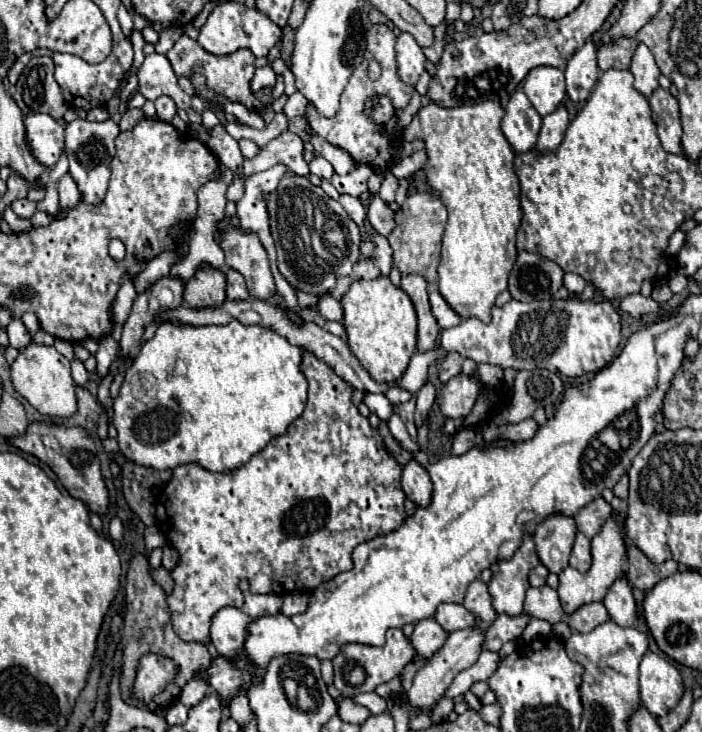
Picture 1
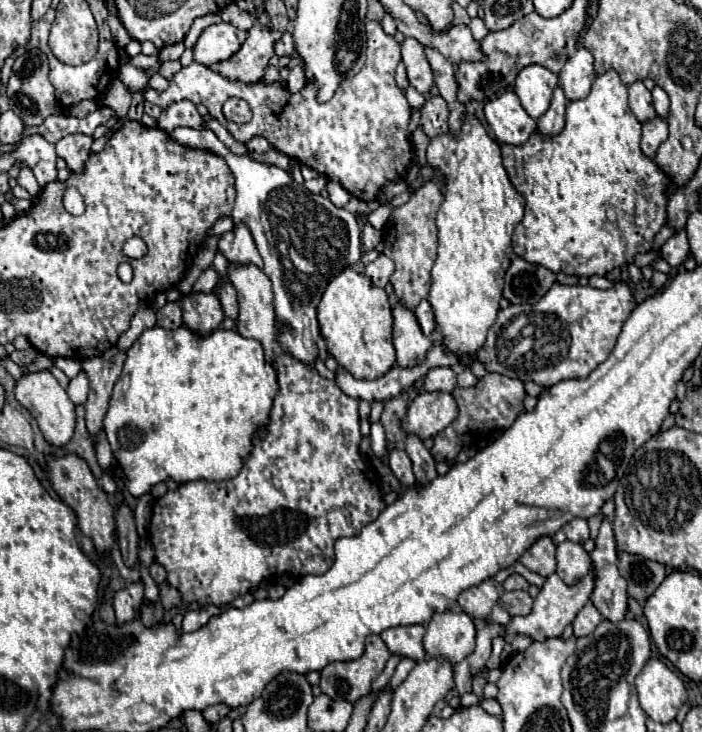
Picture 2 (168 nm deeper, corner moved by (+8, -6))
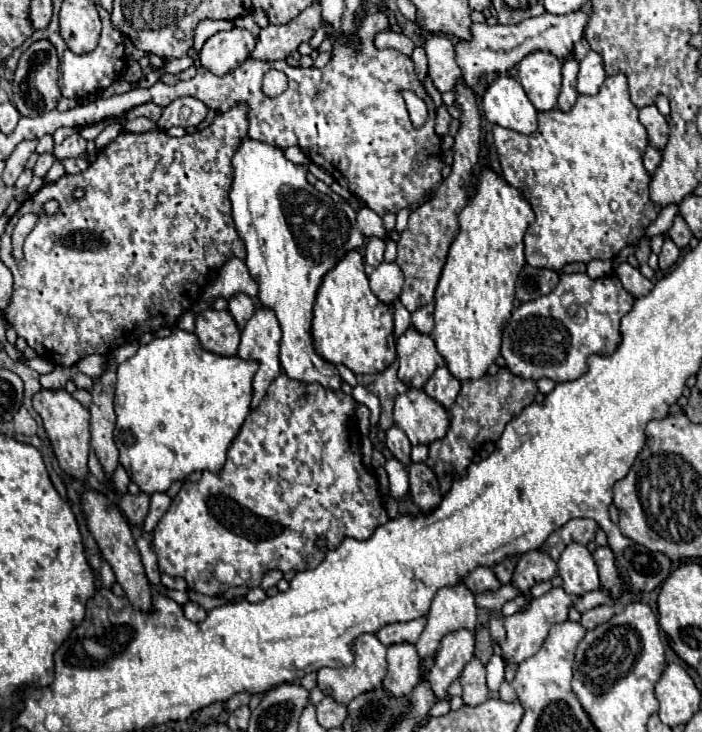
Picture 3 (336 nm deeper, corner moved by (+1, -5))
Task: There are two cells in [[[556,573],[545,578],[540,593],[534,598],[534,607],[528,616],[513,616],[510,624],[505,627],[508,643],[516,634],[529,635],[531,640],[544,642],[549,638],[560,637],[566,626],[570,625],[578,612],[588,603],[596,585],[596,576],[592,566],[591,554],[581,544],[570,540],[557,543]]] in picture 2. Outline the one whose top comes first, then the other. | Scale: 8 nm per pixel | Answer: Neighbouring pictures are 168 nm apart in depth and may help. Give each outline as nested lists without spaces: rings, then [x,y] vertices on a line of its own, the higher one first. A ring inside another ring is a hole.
[[[570,540],[557,543],[556,560],[556,573],[568,585],[577,584],[588,575],[592,566],[591,554],[586,552],[581,544]]]
[[[591,566],[588,575],[580,579],[577,584],[568,585],[561,580],[558,573],[545,578],[546,581],[541,587],[540,593],[534,598],[534,607],[531,608],[528,616],[513,616],[510,624],[505,627],[506,639],[508,643],[512,641],[516,634],[529,635],[531,640],[544,642],[549,638],[560,637],[566,626],[570,625],[578,612],[588,603],[596,585],[594,567]]]

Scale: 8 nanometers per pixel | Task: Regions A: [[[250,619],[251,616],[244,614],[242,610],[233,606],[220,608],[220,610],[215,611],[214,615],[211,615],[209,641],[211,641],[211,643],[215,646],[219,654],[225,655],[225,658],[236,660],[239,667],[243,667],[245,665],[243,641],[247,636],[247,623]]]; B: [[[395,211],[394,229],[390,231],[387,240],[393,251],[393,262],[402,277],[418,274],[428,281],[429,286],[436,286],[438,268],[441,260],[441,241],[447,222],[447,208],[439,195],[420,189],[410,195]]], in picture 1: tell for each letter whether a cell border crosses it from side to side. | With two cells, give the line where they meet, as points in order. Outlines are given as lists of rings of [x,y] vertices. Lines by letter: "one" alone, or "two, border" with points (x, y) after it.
A: one
B: one

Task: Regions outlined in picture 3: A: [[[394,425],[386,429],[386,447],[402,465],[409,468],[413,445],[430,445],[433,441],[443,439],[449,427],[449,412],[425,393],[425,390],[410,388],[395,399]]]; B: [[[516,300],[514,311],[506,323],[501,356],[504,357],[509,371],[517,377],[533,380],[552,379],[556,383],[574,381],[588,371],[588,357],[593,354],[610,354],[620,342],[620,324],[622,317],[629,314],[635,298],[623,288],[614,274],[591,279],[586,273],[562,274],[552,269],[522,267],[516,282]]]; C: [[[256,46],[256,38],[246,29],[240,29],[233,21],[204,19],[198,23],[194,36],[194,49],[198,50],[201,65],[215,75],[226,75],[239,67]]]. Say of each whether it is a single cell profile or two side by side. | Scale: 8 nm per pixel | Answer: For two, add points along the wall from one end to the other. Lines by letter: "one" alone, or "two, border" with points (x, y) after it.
A: two, border (394, 424), (404, 432), (411, 446)
B: two, border (560, 273), (558, 283), (546, 294), (542, 294), (532, 300), (517, 303)
C: two, border (236, 26), (229, 30), (225, 29), (215, 32), (198, 50)

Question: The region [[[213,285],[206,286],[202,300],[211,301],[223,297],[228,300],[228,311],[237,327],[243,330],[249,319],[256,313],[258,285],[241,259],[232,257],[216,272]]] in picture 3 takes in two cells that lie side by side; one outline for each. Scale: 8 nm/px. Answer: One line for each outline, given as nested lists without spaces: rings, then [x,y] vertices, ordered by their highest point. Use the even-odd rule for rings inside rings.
[[[232,257],[224,263],[216,274],[213,285],[204,288],[201,301],[211,301],[211,299],[218,299],[218,297],[228,300],[238,293],[257,300],[258,285],[251,278],[248,267],[241,259]]]
[[[238,293],[228,299],[228,311],[232,315],[237,327],[243,330],[249,319],[256,313],[257,300],[252,297]]]

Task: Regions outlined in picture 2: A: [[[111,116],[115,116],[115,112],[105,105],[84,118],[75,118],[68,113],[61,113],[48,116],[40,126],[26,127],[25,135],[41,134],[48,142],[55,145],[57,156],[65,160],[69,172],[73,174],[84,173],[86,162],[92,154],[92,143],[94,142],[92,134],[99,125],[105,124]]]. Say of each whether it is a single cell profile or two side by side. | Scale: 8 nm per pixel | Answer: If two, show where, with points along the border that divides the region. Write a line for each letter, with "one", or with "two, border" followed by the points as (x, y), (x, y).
A: two, border (91, 135), (79, 132), (72, 133), (64, 135), (54, 144)

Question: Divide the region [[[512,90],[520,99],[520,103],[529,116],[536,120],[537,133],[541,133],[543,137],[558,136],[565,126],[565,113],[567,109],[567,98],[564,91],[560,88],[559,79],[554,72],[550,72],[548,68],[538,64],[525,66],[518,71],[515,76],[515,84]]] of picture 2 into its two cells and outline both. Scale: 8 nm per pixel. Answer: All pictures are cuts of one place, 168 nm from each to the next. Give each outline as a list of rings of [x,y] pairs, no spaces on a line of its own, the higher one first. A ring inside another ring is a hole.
[[[531,64],[518,71],[512,90],[520,99],[524,110],[536,120],[548,110],[558,85],[559,79],[554,72],[544,66]]]
[[[560,85],[556,86],[548,110],[536,119],[537,133],[541,133],[541,136],[547,138],[558,136],[565,126],[567,103],[564,91]]]

